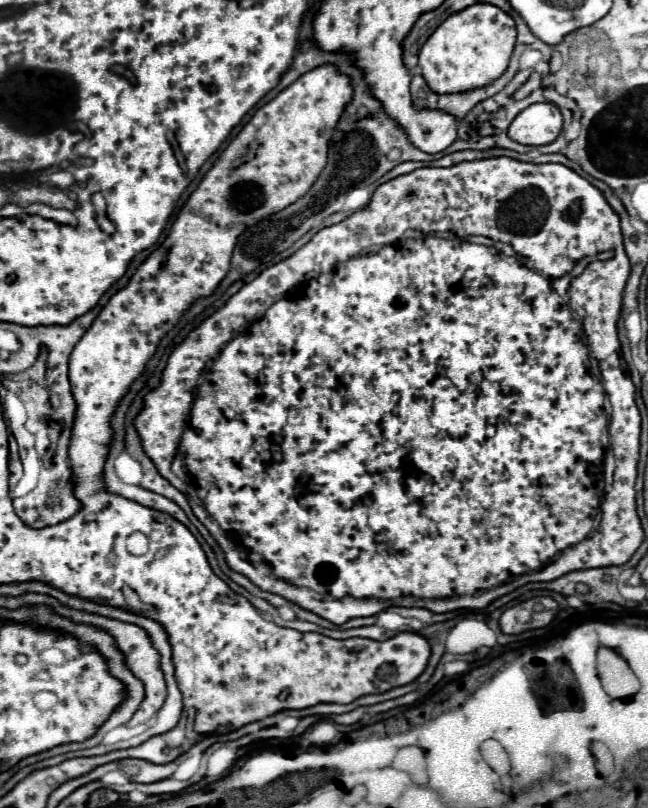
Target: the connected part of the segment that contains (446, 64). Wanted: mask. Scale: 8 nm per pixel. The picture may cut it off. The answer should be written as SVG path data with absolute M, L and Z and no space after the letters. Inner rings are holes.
M488 4L468 6L468 10L450 14L444 26L448 26L448 38L436 38L436 34L432 34L418 54L420 72L432 92L456 94L484 88L498 80L508 68L516 44L516 26L500 8Z

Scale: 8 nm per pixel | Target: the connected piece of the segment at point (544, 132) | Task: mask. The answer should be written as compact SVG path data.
M542 102L522 110L512 120L508 128L508 136L520 144L542 146L542 144L554 142L560 130L562 130L560 110L550 102Z

